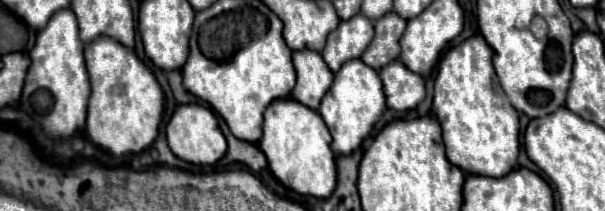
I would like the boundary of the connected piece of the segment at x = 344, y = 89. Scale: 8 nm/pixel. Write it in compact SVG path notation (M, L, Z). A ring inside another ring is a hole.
M361 59L347 61L335 73L335 83L331 85L331 91L327 91L319 107L319 113L325 119L333 137L331 149L343 155L353 153L369 135L369 131L373 129L375 121L381 117L383 111L385 111L385 95L383 95L383 83L379 83L377 71L367 67Z

